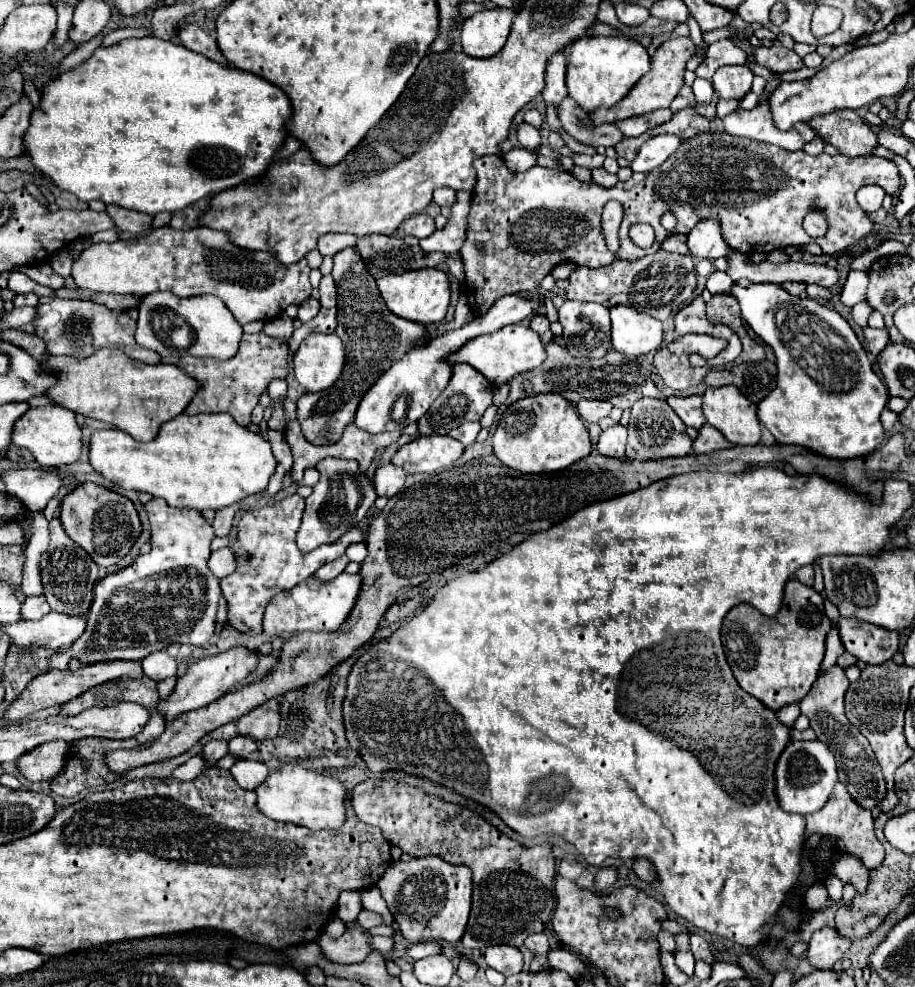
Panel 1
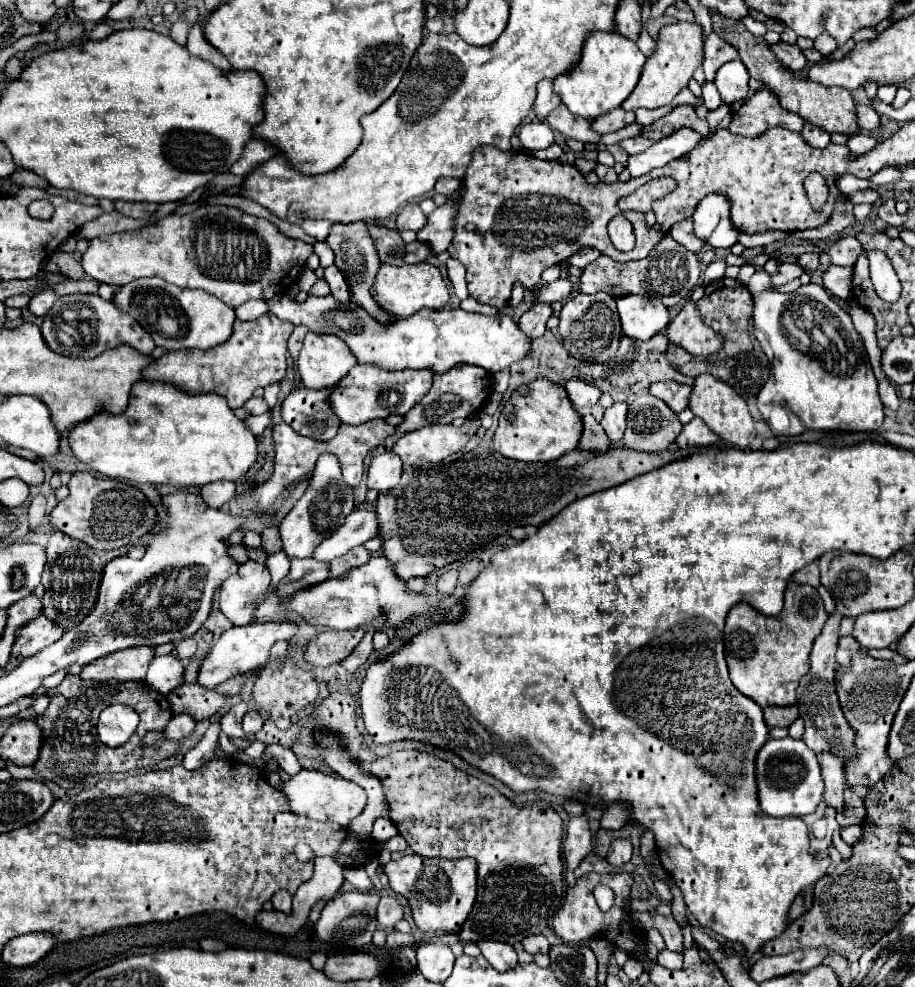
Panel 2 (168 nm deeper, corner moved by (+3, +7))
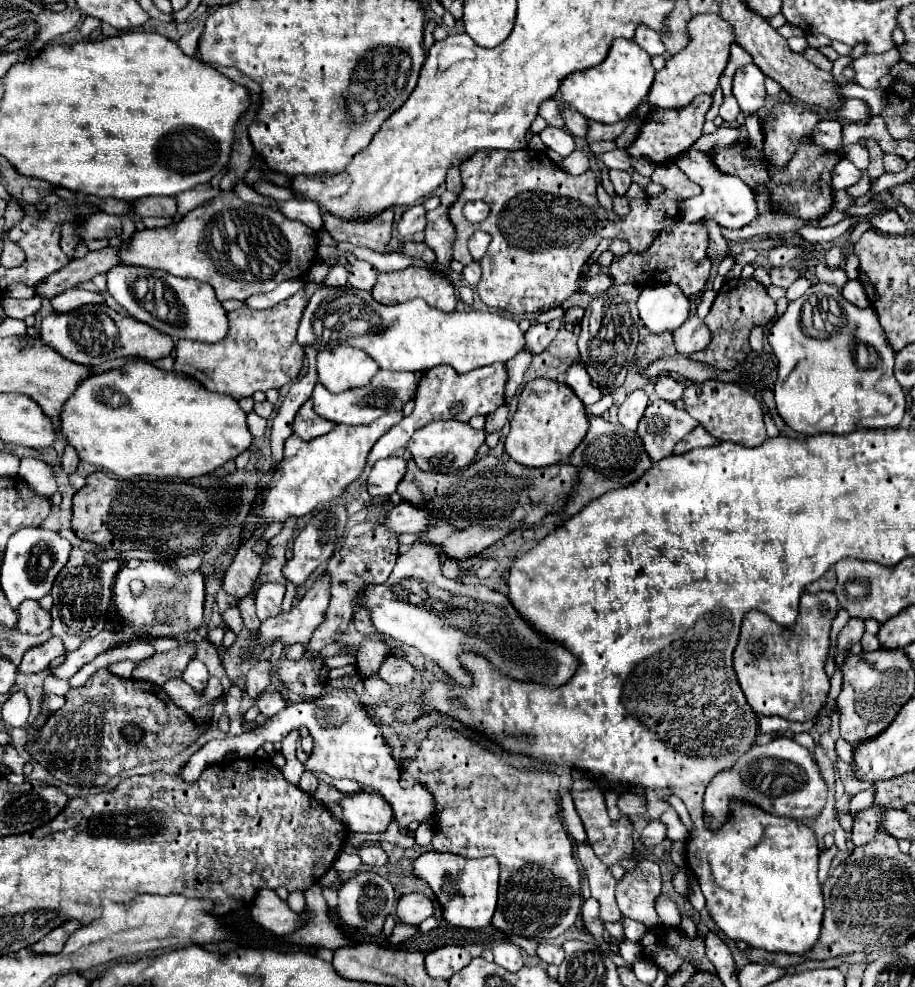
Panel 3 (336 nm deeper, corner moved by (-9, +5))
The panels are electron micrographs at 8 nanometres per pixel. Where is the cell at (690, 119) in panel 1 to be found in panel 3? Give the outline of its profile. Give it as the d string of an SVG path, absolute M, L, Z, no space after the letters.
M700 95L696 97L696 101L692 101L692 105L688 105L688 109L652 109L648 121L640 129L638 139L626 149L626 153L632 157L648 157L654 163L664 163L668 159L678 157L680 153L690 149L690 145L702 135L704 115L710 109L710 105L712 97Z

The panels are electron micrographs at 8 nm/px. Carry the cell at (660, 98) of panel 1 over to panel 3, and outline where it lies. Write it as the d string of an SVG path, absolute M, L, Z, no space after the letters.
M696 15L688 23L688 37L688 45L680 53L672 55L666 61L666 67L656 73L654 85L650 87L650 93L646 97L650 105L662 109L682 109L690 105L694 97L714 93L718 77L728 61L730 43L734 43L732 27L726 21L722 21L720 15Z

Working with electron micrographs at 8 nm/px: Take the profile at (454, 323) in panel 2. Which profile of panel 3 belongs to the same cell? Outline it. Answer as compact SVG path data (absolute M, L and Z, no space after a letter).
M318 289L310 301L304 307L298 335L300 345L314 345L314 349L332 349L334 345L352 345L362 351L366 351L380 369L388 371L412 371L412 373L424 373L436 365L450 365L458 373L468 373L472 369L492 365L492 363L506 363L516 353L526 349L524 333L520 331L518 323L514 319L506 319L498 313L446 313L440 309L432 309L430 305L424 305L424 301L406 301L404 305L380 305L374 301L370 293L358 293L352 289Z

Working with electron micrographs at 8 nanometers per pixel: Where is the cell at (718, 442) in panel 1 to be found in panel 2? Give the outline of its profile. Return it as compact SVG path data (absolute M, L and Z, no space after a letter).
M694 417L690 423L684 425L684 429L680 431L680 435L676 437L676 445L680 449L688 449L688 447L702 447L702 445L714 445L718 443L718 435L714 435L712 431L708 431L708 427L704 423L700 423L698 417Z

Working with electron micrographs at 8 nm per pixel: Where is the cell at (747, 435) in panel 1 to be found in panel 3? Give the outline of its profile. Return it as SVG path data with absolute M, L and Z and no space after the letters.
M718 379L692 383L686 387L682 401L686 403L686 411L718 441L732 441L744 447L758 447L766 441L764 413L760 403L736 383L722 383Z

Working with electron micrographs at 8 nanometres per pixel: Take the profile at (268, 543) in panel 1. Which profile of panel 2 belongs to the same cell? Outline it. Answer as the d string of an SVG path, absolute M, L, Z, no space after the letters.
M356 509L348 515L344 525L340 525L340 529L334 535L324 539L316 547L314 559L328 563L328 561L344 555L352 547L358 547L358 545L366 543L368 539L378 537L378 533L380 533L380 523L376 519L376 511Z

